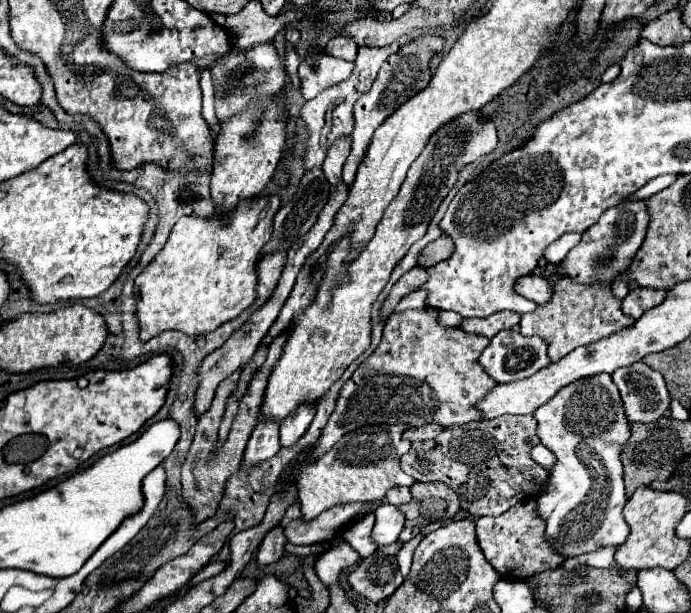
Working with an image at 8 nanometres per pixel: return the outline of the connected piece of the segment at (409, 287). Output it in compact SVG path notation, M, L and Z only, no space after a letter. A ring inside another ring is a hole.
M416 266L416 268L412 268L410 272L406 272L406 274L394 284L392 292L390 292L388 298L384 300L380 314L382 314L384 318L388 318L388 316L394 312L398 300L402 300L406 294L414 292L414 290L416 290L418 286L422 286L426 280L428 280L428 274L426 274L424 268L418 268L418 266Z

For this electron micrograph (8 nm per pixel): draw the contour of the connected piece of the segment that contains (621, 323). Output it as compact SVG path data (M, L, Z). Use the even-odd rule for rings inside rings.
M564 276L554 286L554 296L550 302L538 306L534 312L524 314L520 320L520 332L524 336L538 334L548 342L548 356L552 362L560 360L568 352L572 352L578 346L586 346L590 342L602 340L626 326L630 326L634 320L624 316L620 310L620 298L612 294L612 286L608 282L592 282L592 284L580 284L572 282L572 278Z

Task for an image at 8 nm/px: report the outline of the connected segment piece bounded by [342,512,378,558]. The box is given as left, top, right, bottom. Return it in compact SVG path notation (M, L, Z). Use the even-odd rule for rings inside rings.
M368 512L364 518L360 518L356 524L352 524L342 536L344 540L362 556L366 558L368 554L374 554L374 550L378 548L372 540L370 540L370 530L374 526L374 512Z

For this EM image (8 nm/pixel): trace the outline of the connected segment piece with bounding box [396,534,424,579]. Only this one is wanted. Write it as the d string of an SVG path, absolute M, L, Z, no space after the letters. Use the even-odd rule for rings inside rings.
M418 534L409 542L405 543L399 553L396 555L399 564L399 570L404 579L406 579L409 575L413 553L423 538L424 536L422 536L422 534Z

